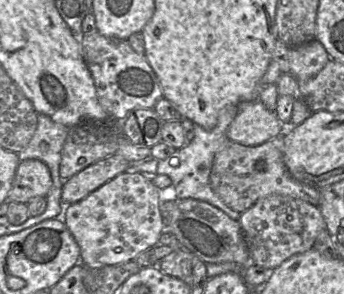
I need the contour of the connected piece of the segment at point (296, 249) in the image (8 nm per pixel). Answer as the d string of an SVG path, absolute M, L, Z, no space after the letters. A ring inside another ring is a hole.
M270 195L240 213L238 219L251 263L273 270L291 256L313 248L326 222L318 206L289 196Z

